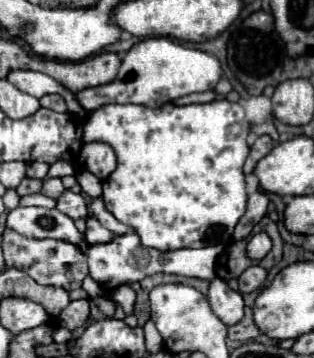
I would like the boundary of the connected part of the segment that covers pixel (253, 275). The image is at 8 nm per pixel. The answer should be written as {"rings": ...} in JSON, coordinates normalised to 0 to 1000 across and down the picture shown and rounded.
{"rings":[[[809,740],[809,746],[790,746],[771,768],[764,768],[764,818],[777,824],[777,818],[803,818],[803,813],[815,813],[815,807],[828,807],[828,796],[841,791],[841,779],[847,779],[847,768],[854,768],[854,757],[841,751],[841,746],[822,746],[822,740]]]}

